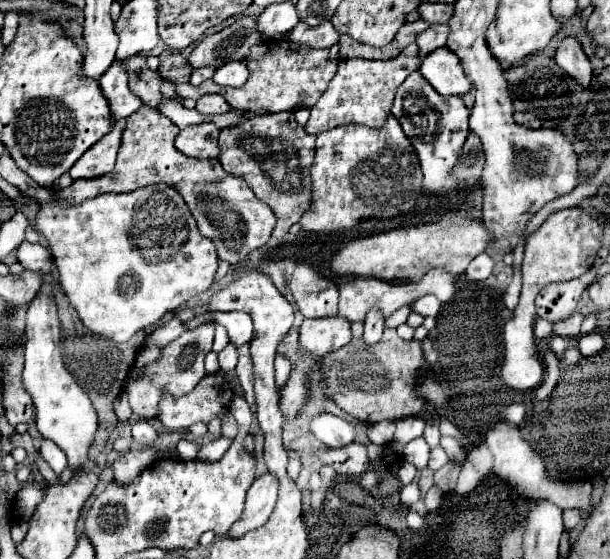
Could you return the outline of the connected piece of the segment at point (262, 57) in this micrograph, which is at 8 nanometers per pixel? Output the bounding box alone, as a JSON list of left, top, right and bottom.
[197,41,337,111]

